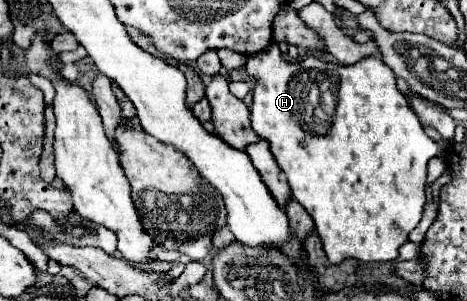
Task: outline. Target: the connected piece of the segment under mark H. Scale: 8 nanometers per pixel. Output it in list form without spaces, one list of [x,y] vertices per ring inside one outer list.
[[[272,40],[268,50],[256,52],[248,56],[246,60],[246,74],[254,82],[254,102],[252,102],[252,130],[270,142],[272,154],[278,162],[278,166],[288,176],[288,184],[292,188],[292,196],[304,204],[306,212],[314,218],[316,230],[320,232],[320,238],[324,240],[324,252],[328,254],[330,262],[340,262],[342,258],[356,258],[360,262],[388,262],[398,256],[398,248],[408,240],[410,230],[420,222],[422,218],[422,206],[426,202],[426,164],[432,156],[438,156],[438,152],[444,148],[444,142],[434,142],[430,136],[424,134],[424,128],[418,120],[418,116],[412,112],[406,96],[396,88],[396,76],[394,72],[378,58],[362,58],[360,62],[352,66],[338,66],[332,62],[326,62],[318,56],[306,54],[298,58],[296,62],[284,60],[278,44]]]

